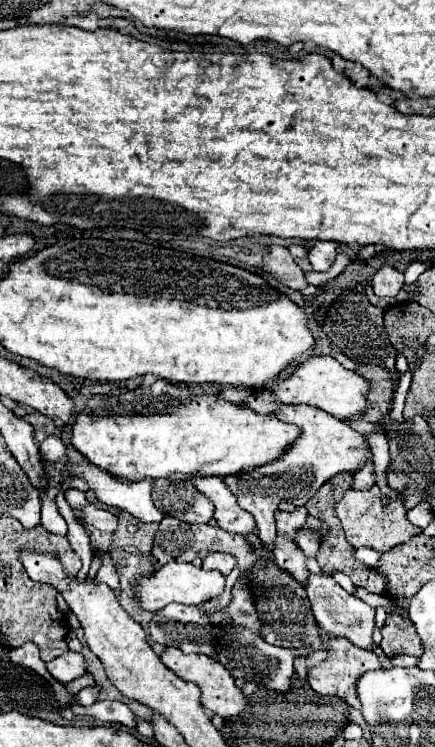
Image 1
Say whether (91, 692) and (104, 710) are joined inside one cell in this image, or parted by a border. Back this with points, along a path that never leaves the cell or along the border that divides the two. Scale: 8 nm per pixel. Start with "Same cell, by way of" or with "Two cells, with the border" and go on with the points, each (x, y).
Two cells, with the border (74, 702), (76, 702), (82, 707), (90, 707), (90, 705), (93, 705), (97, 700), (99, 700)

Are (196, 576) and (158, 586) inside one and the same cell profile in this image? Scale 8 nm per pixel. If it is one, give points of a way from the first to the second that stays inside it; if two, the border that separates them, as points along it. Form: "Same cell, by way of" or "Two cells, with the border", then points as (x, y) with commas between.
Same cell, by way of (177, 579)

